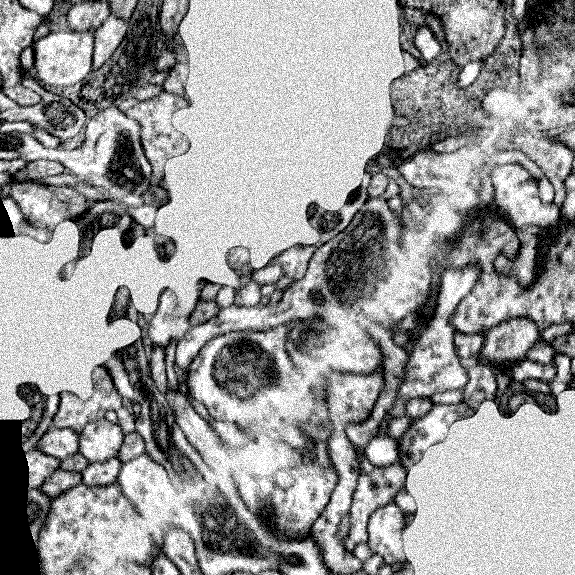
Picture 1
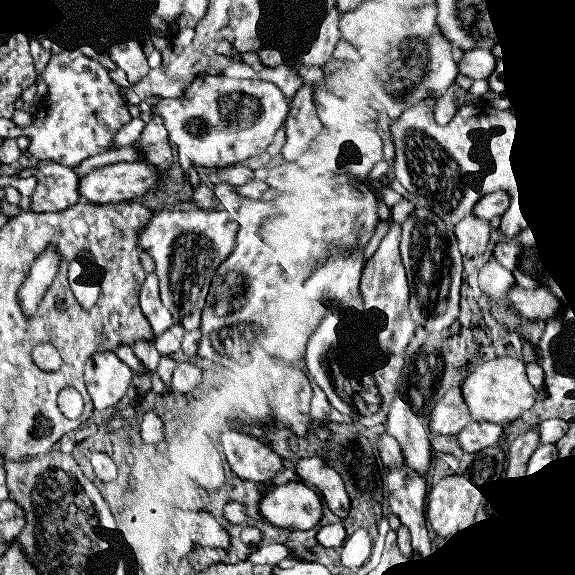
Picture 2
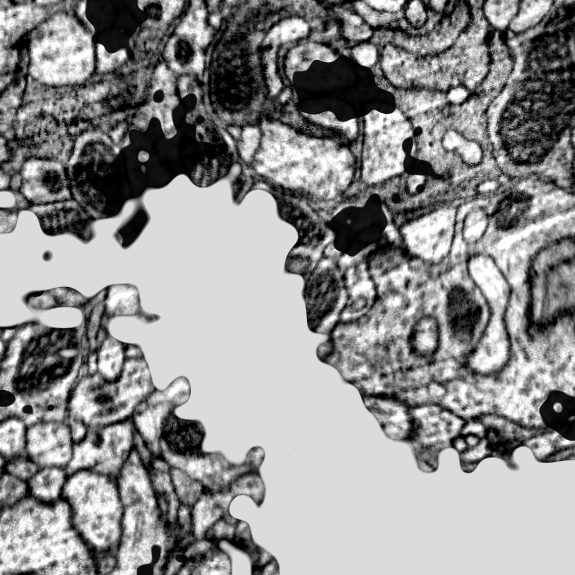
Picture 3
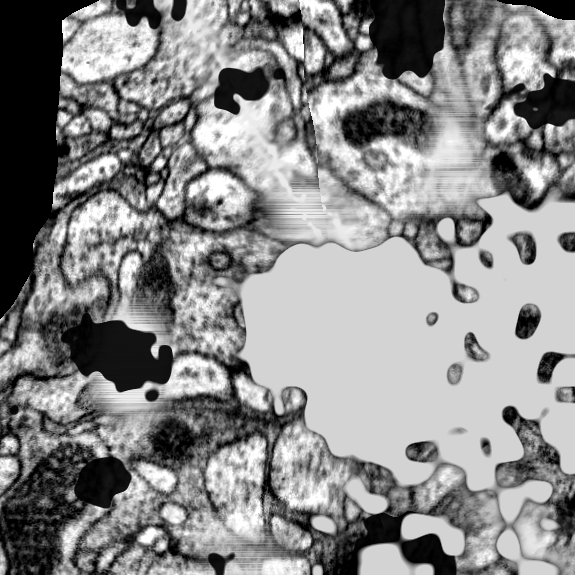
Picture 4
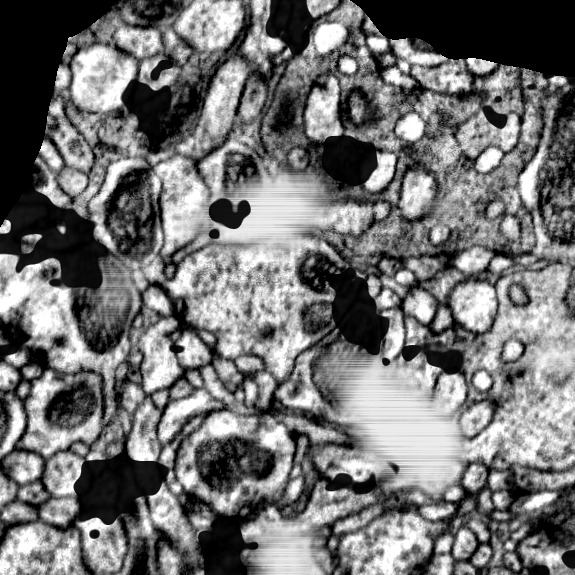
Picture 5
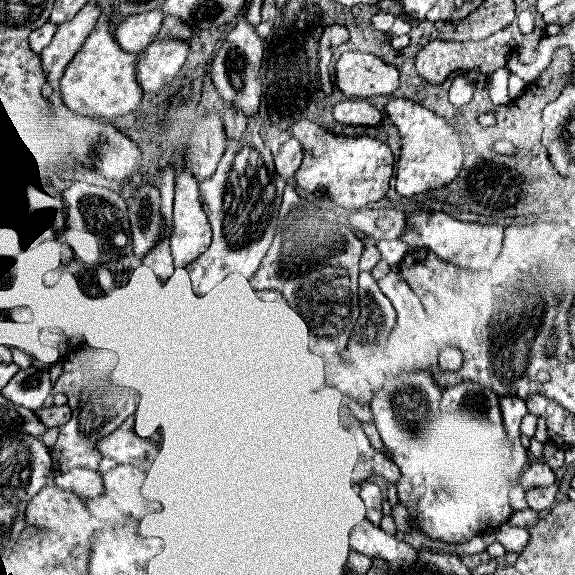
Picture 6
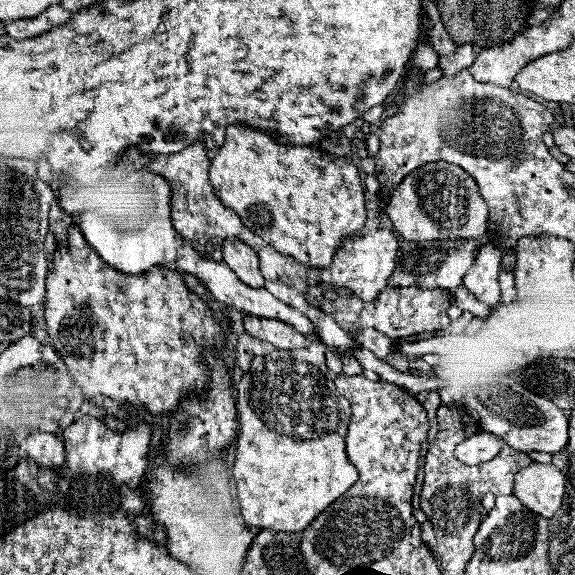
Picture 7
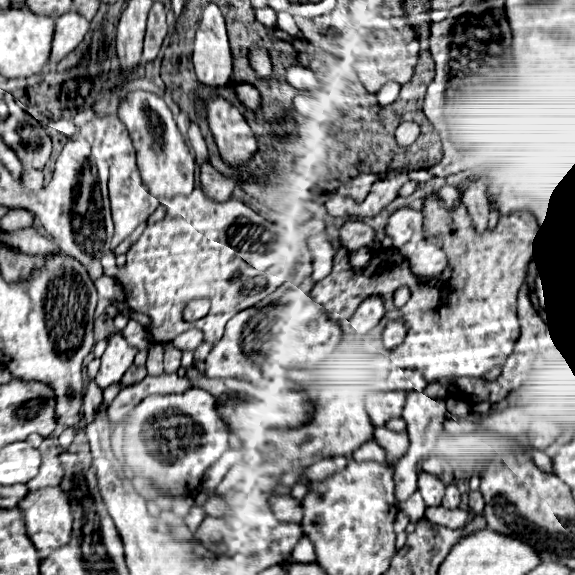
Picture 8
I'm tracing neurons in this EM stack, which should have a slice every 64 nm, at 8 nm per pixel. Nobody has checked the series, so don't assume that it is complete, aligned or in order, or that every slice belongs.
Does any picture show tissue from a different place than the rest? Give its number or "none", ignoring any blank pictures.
7

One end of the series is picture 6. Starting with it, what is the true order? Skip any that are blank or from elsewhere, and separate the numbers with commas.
6, 4, 3, 2, 5, 8, 1

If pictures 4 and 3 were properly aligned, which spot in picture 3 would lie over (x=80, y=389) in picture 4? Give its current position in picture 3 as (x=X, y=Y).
(x=526, y=212)

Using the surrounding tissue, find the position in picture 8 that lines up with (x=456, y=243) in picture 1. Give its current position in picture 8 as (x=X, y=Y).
(x=358, y=290)

